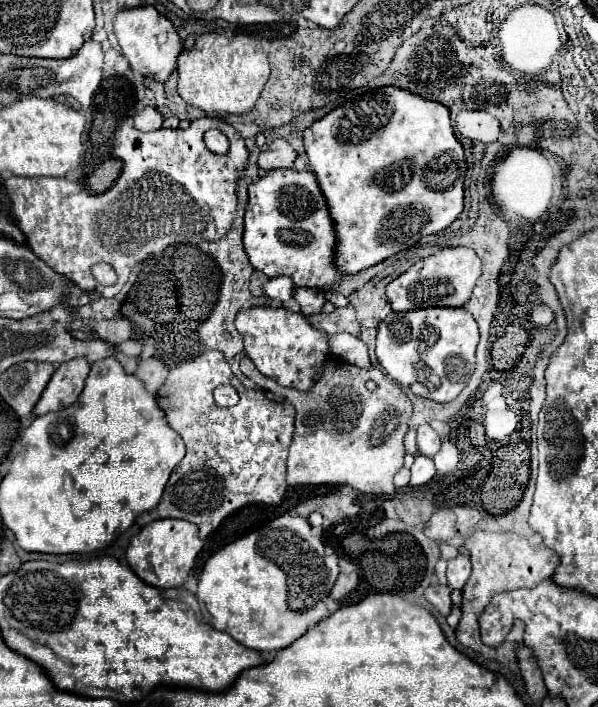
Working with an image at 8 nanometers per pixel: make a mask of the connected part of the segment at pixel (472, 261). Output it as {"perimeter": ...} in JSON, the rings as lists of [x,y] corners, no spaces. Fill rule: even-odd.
{"perimeter":[[[443,248],[437,254],[417,262],[387,286],[387,300],[393,312],[417,308],[459,308],[471,298],[477,278],[481,276],[481,258],[471,248]]]}

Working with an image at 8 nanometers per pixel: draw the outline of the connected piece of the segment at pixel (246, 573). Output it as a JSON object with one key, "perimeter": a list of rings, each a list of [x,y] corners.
{"perimeter":[[[283,514],[259,530],[223,546],[203,566],[196,597],[203,617],[217,630],[227,632],[239,644],[259,650],[283,650],[301,638],[311,626],[327,616],[325,600],[339,576],[337,554],[327,554],[321,536],[315,536],[307,518],[297,514]]]}

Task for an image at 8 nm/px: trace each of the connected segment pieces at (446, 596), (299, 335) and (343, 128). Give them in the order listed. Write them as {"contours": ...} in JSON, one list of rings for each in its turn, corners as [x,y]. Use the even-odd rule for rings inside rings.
{"contours":[[[[433,584],[425,590],[425,598],[443,614],[443,616],[449,616],[451,612],[451,588],[449,586],[441,586],[441,584]]],[[[249,308],[241,310],[235,318],[235,328],[243,334],[245,352],[255,368],[285,388],[307,392],[321,378],[323,366],[331,356],[329,336],[313,328],[303,314],[295,314],[287,308]]],[[[397,88],[367,90],[361,96],[331,110],[327,116],[317,120],[313,126],[309,126],[303,134],[303,144],[305,144],[305,154],[309,158],[309,170],[317,176],[317,184],[327,200],[329,216],[335,226],[335,262],[333,264],[335,264],[337,272],[343,272],[349,276],[359,274],[359,272],[387,260],[389,256],[415,246],[423,236],[429,236],[429,234],[435,234],[435,232],[447,228],[451,222],[457,220],[457,216],[463,210],[463,180],[465,180],[467,164],[465,164],[465,156],[463,156],[463,146],[457,142],[457,138],[451,130],[449,110],[445,106],[441,106],[439,102],[429,102],[425,98],[417,98],[415,94],[405,94],[405,90],[397,90]],[[395,162],[407,162],[409,168],[395,168]]]]}

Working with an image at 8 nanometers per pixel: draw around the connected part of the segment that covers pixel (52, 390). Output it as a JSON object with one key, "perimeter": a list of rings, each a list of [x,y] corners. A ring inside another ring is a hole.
{"perimeter":[[[73,358],[65,364],[59,364],[59,368],[53,372],[53,378],[49,380],[45,392],[41,394],[39,402],[33,408],[35,416],[43,416],[49,412],[65,410],[73,406],[83,392],[85,378],[91,370],[91,364],[87,358]]]}

